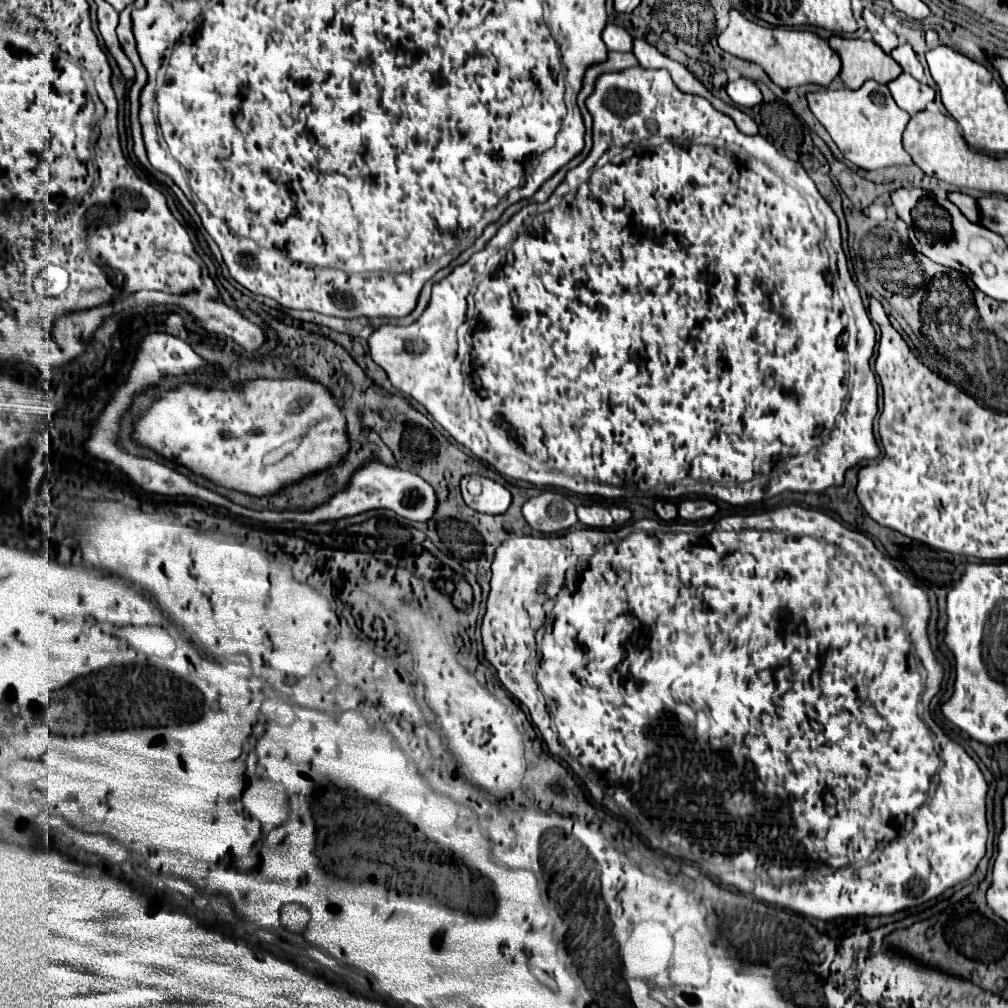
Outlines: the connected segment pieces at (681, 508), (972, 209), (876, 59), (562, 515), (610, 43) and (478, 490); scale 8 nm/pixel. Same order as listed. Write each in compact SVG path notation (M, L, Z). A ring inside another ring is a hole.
M686 498L678 504L678 514L682 520L698 522L698 520L710 520L716 514L716 504L710 498Z
M948 192L946 196L948 196L948 200L950 200L952 204L956 204L956 206L964 212L964 216L966 216L968 220L978 222L978 208L976 208L976 200L974 200L972 196L966 196L966 194L962 194L962 192Z
M830 36L828 42L842 60L840 78L850 90L858 90L866 80L888 84L902 74L900 64L884 54L882 48L872 40L848 40L842 36Z
M542 492L522 506L522 514L532 530L542 534L558 534L572 528L578 518L574 504L560 492Z
M608 24L602 32L602 40L610 52L632 52L632 38L630 34L614 24Z
M472 474L472 476L464 476L460 482L462 488L462 496L466 506L470 506L476 512L482 514L504 514L510 506L510 492L480 474Z

